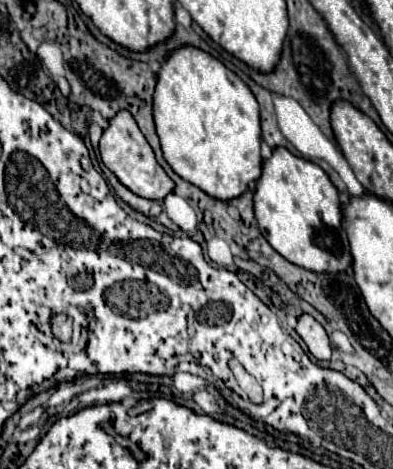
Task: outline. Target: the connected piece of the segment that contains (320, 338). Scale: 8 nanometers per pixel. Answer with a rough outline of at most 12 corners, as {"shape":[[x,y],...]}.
{"shape":[[301,315],[295,331],[311,355],[331,361],[329,337],[311,315]]}

